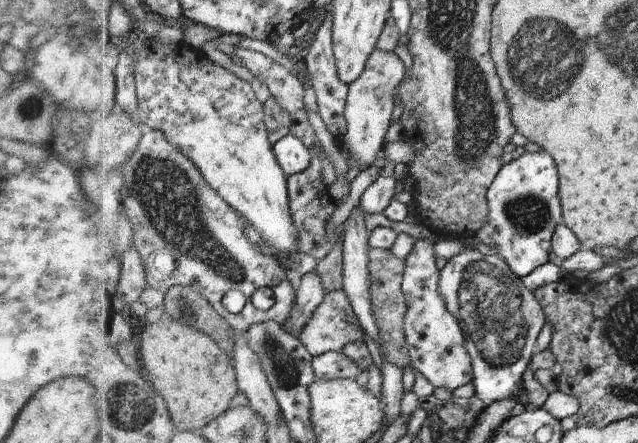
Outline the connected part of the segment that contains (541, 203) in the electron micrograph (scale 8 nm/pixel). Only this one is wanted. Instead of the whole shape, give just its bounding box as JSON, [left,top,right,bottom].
[474,150,562,277]

